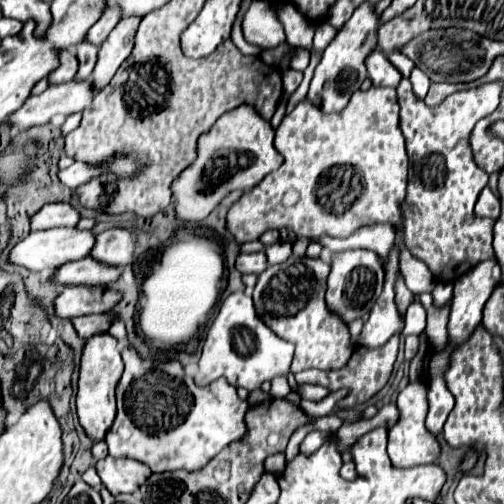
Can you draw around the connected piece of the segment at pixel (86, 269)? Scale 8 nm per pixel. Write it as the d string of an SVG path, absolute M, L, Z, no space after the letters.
M83 257L79 261L71 261L65 263L61 267L57 267L53 281L59 287L73 287L73 285L107 285L111 281L115 281L121 275L123 269L119 267L107 267L91 257Z

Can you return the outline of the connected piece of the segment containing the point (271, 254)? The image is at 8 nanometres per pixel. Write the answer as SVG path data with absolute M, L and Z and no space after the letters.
M281 241L281 243L275 243L275 245L267 247L265 253L267 253L267 261L269 261L269 265L283 263L283 261L291 255L291 247L293 247L293 245L291 245L289 241Z

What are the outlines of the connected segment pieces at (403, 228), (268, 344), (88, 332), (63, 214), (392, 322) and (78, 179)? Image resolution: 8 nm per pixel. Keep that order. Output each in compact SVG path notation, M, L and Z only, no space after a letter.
M401 79L397 87L401 115L399 115L399 129L403 131L407 139L407 153L409 153L409 185L407 185L407 197L401 205L401 223L395 227L395 231L403 233L403 247L409 249L413 257L423 261L429 267L429 271L435 275L435 281L455 281L463 273L471 271L481 261L493 259L493 223L491 219L479 219L473 213L475 201L483 187L487 185L489 175L477 167L471 155L469 147L469 133L475 127L475 123L489 113L493 113L499 105L503 83L483 83L471 89L455 91L437 107L427 107L423 99L419 99L411 91L409 79Z
M239 291L239 293L229 295L223 301L207 333L201 359L199 359L199 371L195 375L195 383L199 387L205 387L215 379L225 377L233 387L245 387L253 391L261 387L263 381L271 381L273 377L285 375L289 379L291 390L297 392L298 384L293 383L293 375L291 375L293 351L295 351L295 345L285 339L279 339L273 331L269 331L269 327L257 317L251 297Z
M85 315L85 317L73 317L73 327L81 339L89 339L91 335L99 331L107 331L111 323L111 315Z
M47 203L35 215L31 215L31 231L53 227L75 227L79 213L69 203Z
M391 247L389 257L385 259L385 289L381 297L377 299L375 307L371 309L369 321L363 325L363 331L357 339L359 345L365 347L379 347L389 341L391 335L399 335L403 331L403 315L397 309L395 303L395 283L401 277L401 267L399 267L399 247Z
M73 163L71 167L60 170L58 177L63 185L67 185L69 189L75 189L79 183L85 183L87 177L95 177L95 175L99 175L99 173L101 173L99 169L87 167L85 163Z

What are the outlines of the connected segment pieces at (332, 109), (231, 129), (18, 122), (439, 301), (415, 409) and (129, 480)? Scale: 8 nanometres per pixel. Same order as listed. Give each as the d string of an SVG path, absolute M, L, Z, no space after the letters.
M363 3L353 11L353 17L339 29L337 37L331 41L331 45L323 51L323 57L315 69L315 75L309 85L307 99L313 105L319 105L325 113L339 113L351 99L355 91L361 89L361 83L367 79L365 69L365 57L375 49L377 45L377 15L373 13L373 5Z
M235 107L235 111L227 111L211 131L203 133L197 141L197 159L171 183L173 199L175 199L175 215L181 221L203 221L231 191L247 191L253 189L265 175L277 171L283 165L283 157L273 147L275 129L269 121L259 117L255 107Z
M77 81L49 85L41 95L31 95L19 111L15 111L7 121L17 129L29 129L45 125L53 115L71 115L83 111L87 103L95 97L91 81Z
M437 283L433 289L433 305L435 307L443 307L447 305L447 301L451 301L451 287L453 283Z
M409 383L397 397L397 409L399 409L399 423L389 427L389 445L387 453L395 467L409 467L409 465L425 465L437 461L441 455L441 445L437 437L425 427L427 417L427 397L423 393L423 383Z
M111 455L97 461L97 473L113 495L137 491L151 475L149 467L135 459L115 459Z

